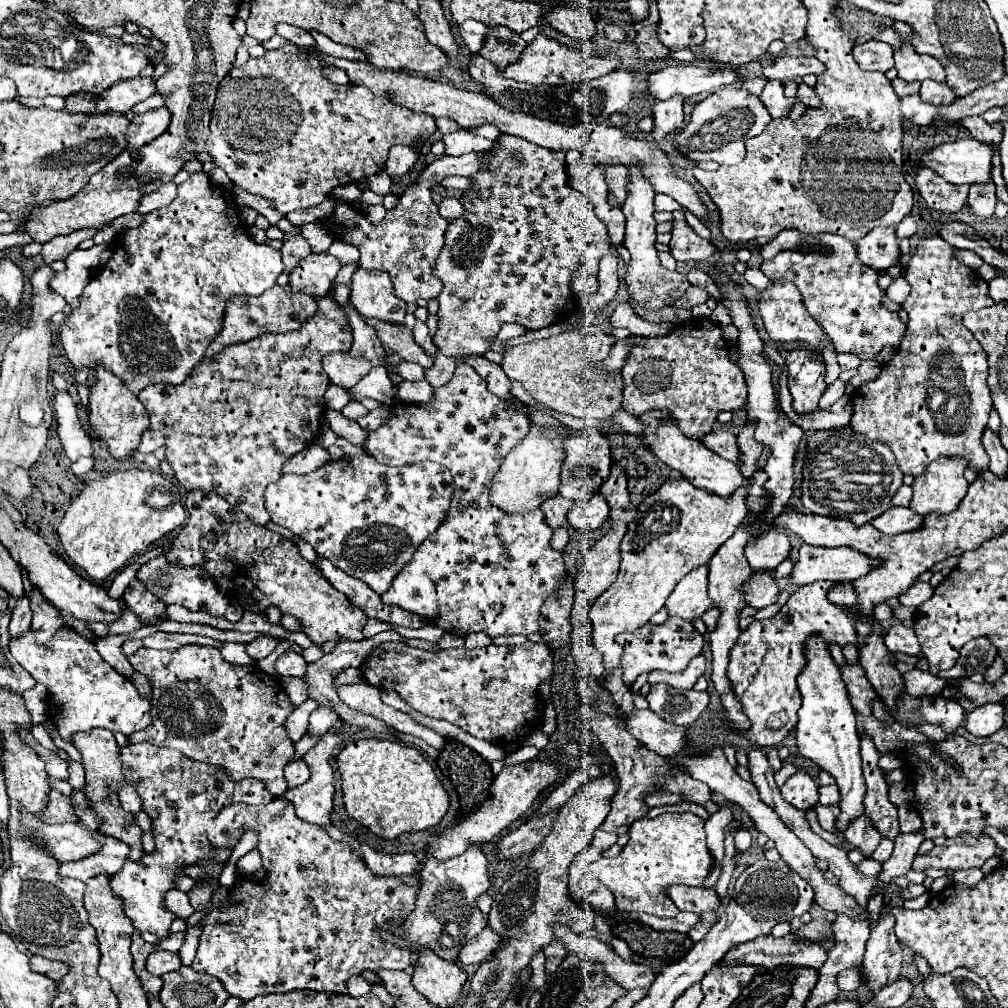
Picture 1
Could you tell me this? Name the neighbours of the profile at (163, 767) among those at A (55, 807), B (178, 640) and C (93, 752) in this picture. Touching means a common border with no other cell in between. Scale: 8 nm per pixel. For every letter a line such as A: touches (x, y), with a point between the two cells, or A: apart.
A: apart
B: apart
C: touches (120, 762)

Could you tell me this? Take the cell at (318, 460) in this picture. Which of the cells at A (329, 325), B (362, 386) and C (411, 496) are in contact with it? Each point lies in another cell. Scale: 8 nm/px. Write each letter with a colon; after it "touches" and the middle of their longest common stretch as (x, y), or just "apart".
A: touches (293, 455)
B: apart
C: touches (304, 473)

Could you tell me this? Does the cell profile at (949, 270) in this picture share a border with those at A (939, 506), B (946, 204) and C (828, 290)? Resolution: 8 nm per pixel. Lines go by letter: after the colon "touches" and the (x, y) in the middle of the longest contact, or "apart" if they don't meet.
A: touches (947, 456)
B: apart
C: touches (902, 336)

